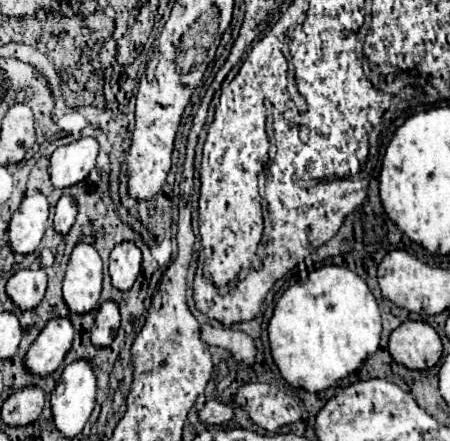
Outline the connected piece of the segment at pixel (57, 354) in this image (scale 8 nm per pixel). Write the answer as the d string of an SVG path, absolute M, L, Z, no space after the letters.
M62 317L50 319L46 327L40 331L40 335L34 339L30 349L26 351L24 367L38 377L54 373L62 365L68 349L72 347L72 339L74 327L70 319Z

